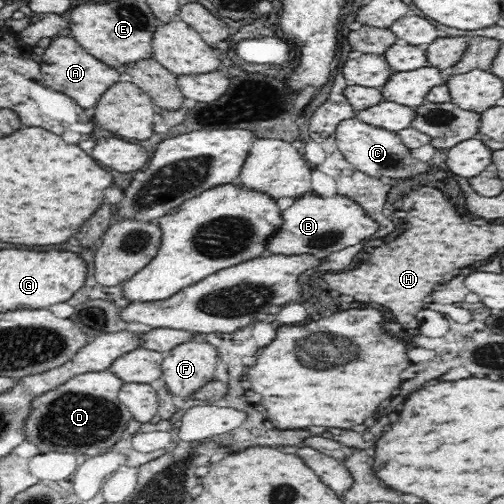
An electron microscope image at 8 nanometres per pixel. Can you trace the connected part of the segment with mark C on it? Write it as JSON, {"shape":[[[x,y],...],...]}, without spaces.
{"shape":[[[356,117],[341,120],[338,123],[335,139],[337,140],[337,147],[342,151],[346,161],[360,172],[377,179],[387,176],[394,178],[394,183],[398,179],[411,179],[414,182],[414,177],[423,177],[429,170],[424,161],[412,157],[410,148],[404,146],[398,133],[366,124]]]}

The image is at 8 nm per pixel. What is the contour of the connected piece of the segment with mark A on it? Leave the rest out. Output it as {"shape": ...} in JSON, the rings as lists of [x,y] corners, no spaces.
{"shape":[[[72,36],[51,37],[50,44],[41,51],[41,57],[39,65],[43,83],[69,96],[84,109],[95,107],[106,90],[124,78],[120,69],[96,59]]]}

